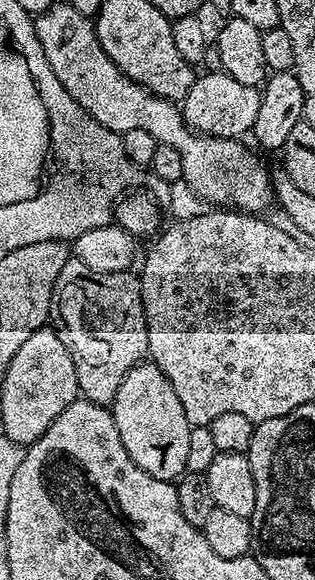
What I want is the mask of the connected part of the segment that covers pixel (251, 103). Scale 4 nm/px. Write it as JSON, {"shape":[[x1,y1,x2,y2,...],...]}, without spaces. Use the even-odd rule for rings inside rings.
{"shape":[[205,72,194,77,191,84,191,92,180,103,181,113,185,116,185,123,189,129,198,134,207,134,210,138,235,138,240,139,252,131,255,124,255,116,259,116,259,104,261,103,261,90,256,86,239,84,235,76,224,72]]}

